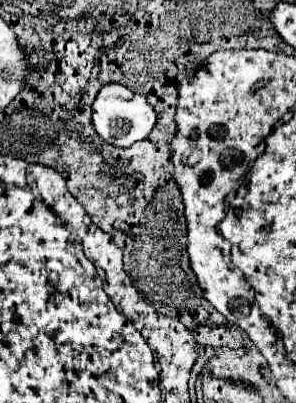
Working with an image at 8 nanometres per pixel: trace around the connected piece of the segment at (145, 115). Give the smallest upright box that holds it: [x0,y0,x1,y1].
[92,84,156,148]

